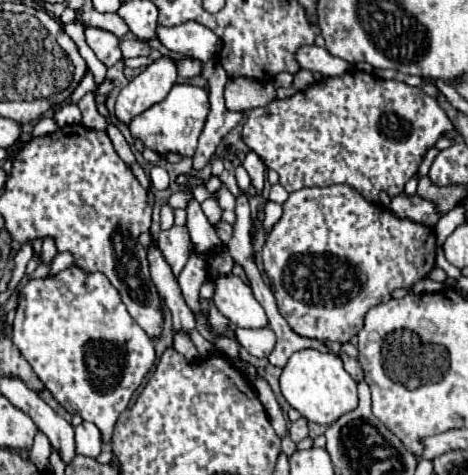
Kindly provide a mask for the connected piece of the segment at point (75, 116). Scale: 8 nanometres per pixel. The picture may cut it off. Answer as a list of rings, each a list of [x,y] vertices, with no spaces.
[[[71,103],[71,105],[63,105],[61,109],[55,111],[53,119],[57,121],[59,127],[63,127],[63,125],[67,125],[67,123],[81,123],[81,111],[79,111],[79,107],[73,105],[73,103]]]

